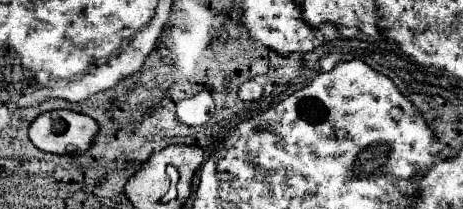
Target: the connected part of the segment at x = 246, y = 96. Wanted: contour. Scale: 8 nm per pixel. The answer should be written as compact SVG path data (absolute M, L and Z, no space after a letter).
M247 81L239 89L239 99L243 99L243 101L257 101L261 95L263 95L263 89L255 81Z

